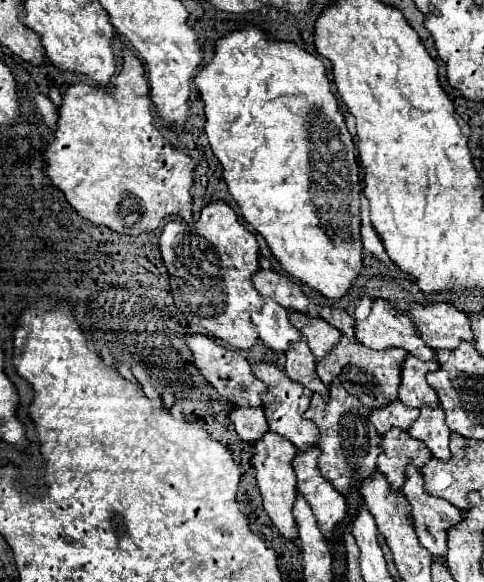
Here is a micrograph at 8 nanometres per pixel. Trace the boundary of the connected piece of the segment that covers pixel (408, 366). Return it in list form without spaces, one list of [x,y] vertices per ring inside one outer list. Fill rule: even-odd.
[[[412,355],[406,357],[404,361],[404,375],[402,375],[402,385],[400,385],[400,401],[406,407],[436,407],[438,395],[436,391],[428,385],[426,373],[436,371],[440,365],[436,361],[420,361]]]

